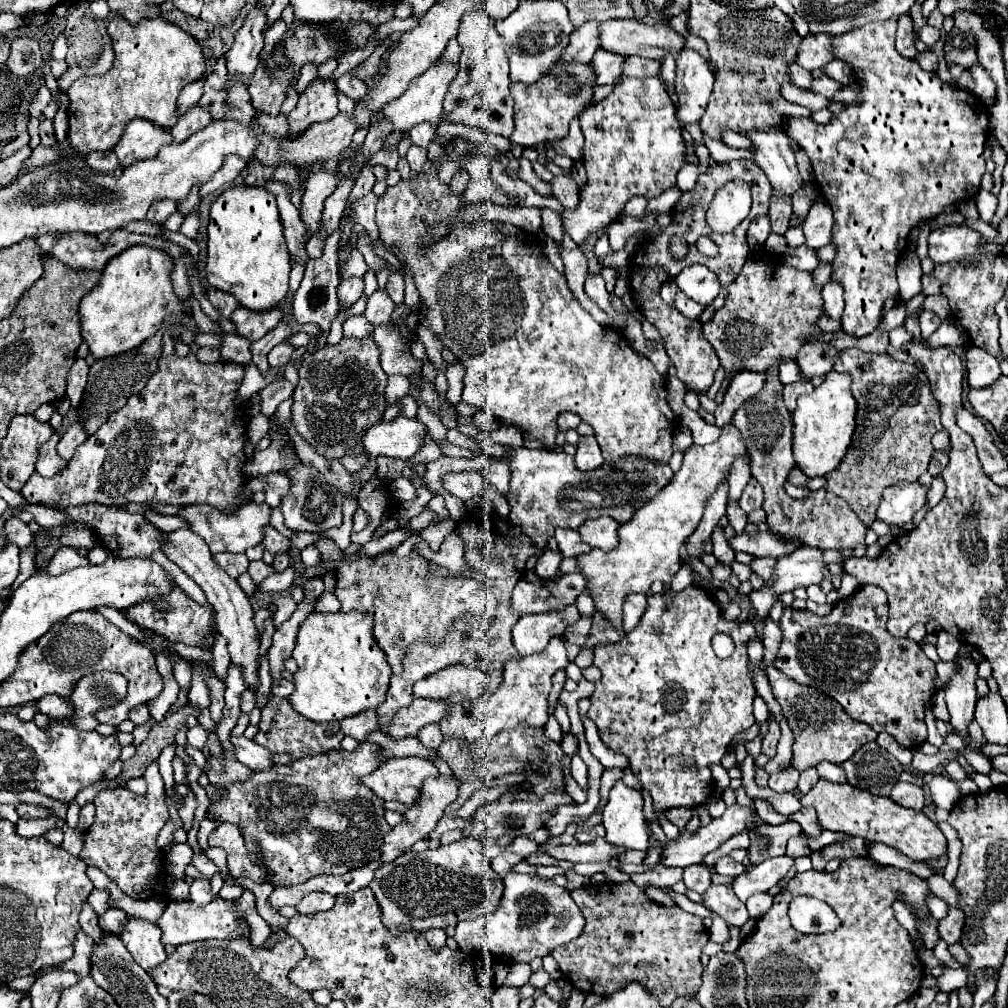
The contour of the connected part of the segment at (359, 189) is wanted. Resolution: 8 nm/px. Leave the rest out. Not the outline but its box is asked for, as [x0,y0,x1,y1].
[345,164,375,216]

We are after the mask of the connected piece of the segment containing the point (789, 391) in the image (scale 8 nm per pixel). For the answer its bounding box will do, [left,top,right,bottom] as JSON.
[783,380,813,412]

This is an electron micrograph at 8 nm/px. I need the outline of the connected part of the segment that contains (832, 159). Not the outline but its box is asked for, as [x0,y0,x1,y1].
[783,18,989,338]

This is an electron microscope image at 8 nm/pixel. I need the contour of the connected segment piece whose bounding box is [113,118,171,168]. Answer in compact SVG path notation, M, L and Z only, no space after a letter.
M133 118L127 122L127 126L113 150L125 168L137 160L153 158L159 152L159 148L169 142L171 142L169 130L151 126L151 122L147 122L143 118Z

